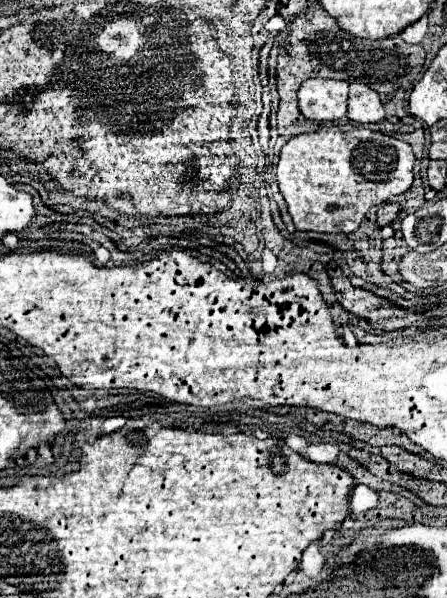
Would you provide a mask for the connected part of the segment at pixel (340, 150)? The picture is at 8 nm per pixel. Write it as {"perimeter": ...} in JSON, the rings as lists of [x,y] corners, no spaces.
{"perimeter":[[[322,126],[316,132],[292,136],[280,152],[276,180],[280,194],[288,204],[288,212],[296,230],[314,232],[352,232],[360,226],[364,214],[388,198],[406,192],[414,180],[416,156],[408,142],[396,140],[388,134],[356,126]]]}

